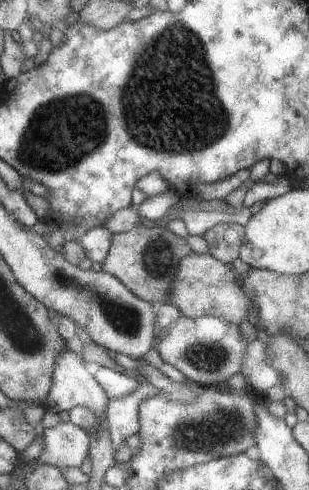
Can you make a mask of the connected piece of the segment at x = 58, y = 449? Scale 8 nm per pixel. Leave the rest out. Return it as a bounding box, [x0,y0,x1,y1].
[34,422,89,467]

